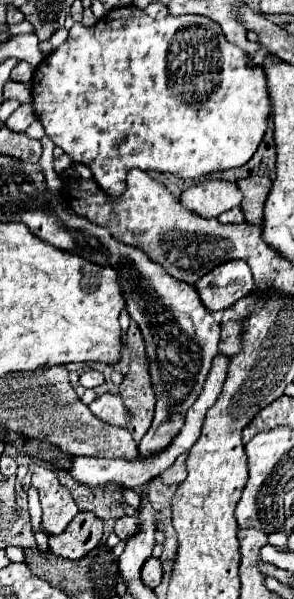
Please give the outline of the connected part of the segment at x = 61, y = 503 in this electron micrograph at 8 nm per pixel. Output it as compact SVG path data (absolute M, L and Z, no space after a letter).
M46 466L35 468L31 486L37 488L42 503L40 529L46 535L60 535L70 519L74 519L74 515L78 513L70 491L58 481L56 473Z

